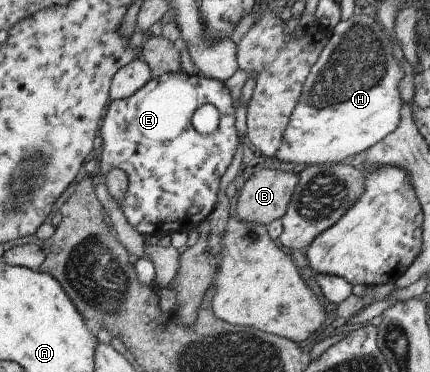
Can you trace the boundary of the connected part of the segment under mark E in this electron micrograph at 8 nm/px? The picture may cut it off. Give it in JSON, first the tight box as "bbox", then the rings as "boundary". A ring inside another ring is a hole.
{"bbox":[95,70,240,236],"boundary":[[[182,70],[173,73],[161,74],[158,78],[150,79],[140,90],[137,90],[134,94],[130,95],[127,99],[118,99],[111,101],[107,106],[106,115],[103,117],[101,126],[101,148],[102,150],[95,154],[98,167],[97,171],[102,174],[106,174],[112,169],[120,169],[126,173],[128,179],[127,193],[120,203],[123,208],[123,213],[127,218],[127,221],[134,227],[141,235],[154,234],[157,236],[164,236],[167,234],[173,234],[177,230],[184,230],[186,232],[192,231],[198,224],[202,223],[209,214],[212,212],[214,205],[217,201],[217,192],[219,191],[220,181],[226,168],[232,164],[232,158],[238,150],[238,142],[240,142],[240,136],[238,135],[238,130],[236,129],[236,117],[234,116],[236,110],[234,104],[232,103],[232,94],[230,90],[226,87],[224,81],[219,81],[218,79],[208,78],[200,74],[190,75]],[[204,104],[213,104],[220,112],[220,124],[218,128],[212,132],[212,134],[198,134],[194,128],[192,128],[192,122],[190,118],[199,106],[204,106]]]}

